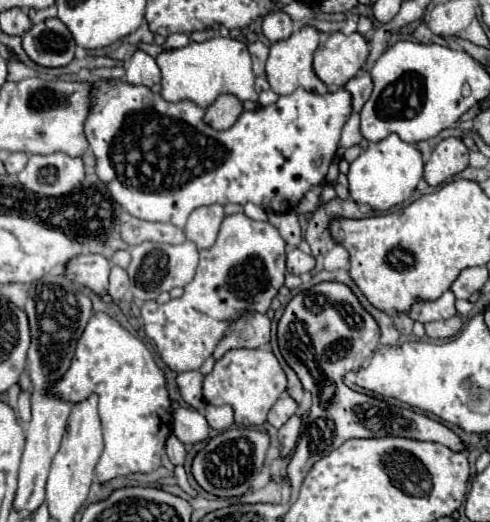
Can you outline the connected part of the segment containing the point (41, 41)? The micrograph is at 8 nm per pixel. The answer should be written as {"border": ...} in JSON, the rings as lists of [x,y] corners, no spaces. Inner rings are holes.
{"border":[[[45,19],[23,35],[23,49],[37,65],[63,67],[73,59],[75,41],[59,19]]]}

